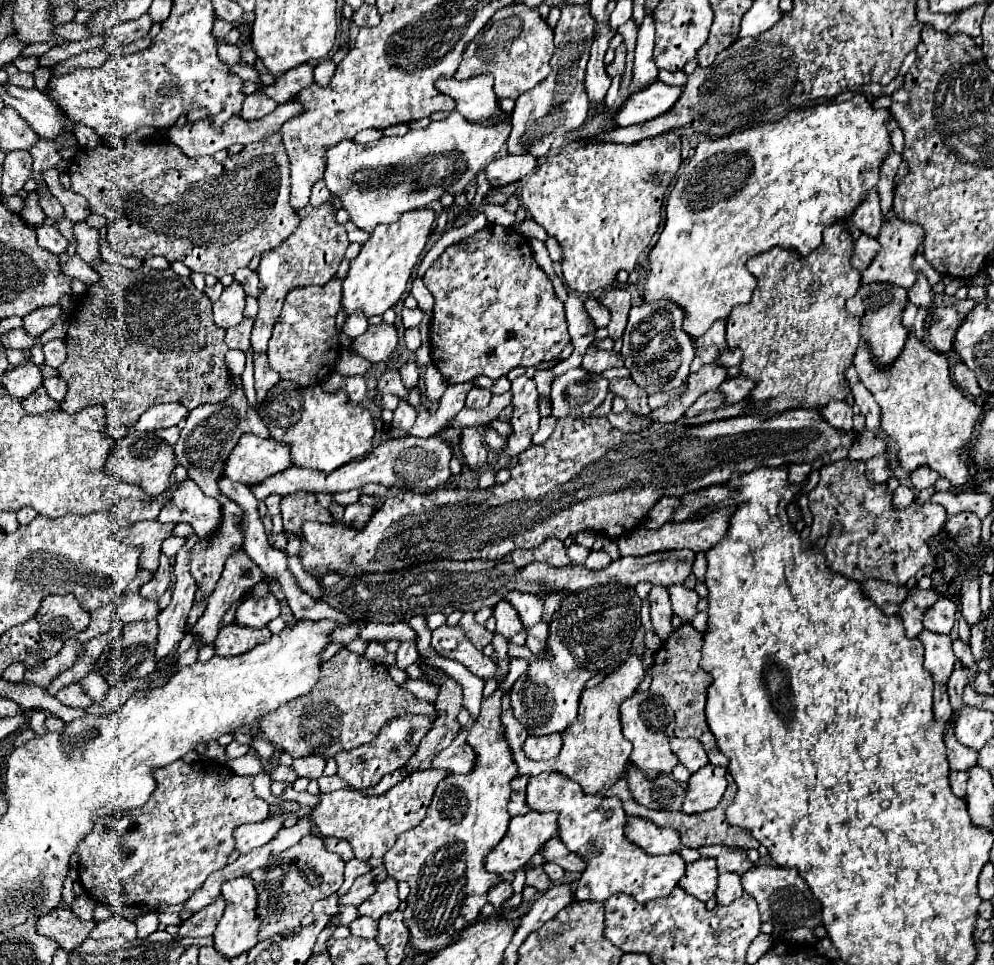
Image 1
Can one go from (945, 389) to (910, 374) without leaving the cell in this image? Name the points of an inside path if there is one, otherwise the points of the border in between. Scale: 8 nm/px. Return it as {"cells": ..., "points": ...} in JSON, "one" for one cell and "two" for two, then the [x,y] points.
{"cells":"one","points":[[930,372]]}

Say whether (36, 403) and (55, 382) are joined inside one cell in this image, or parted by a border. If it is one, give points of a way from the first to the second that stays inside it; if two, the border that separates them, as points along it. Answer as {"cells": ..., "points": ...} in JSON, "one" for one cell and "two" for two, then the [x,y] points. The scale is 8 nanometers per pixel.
{"cells":"two","points":[[42,387],[45,387],[47,394],[53,400],[56,400],[60,403]]}

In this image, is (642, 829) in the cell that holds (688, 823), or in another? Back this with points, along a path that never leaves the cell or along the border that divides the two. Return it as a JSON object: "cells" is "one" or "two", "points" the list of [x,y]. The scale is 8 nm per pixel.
{"cells":"two","points":[[626,815],[646,818],[657,824],[657,826],[661,826],[661,828],[672,828],[680,836],[680,844]]}

